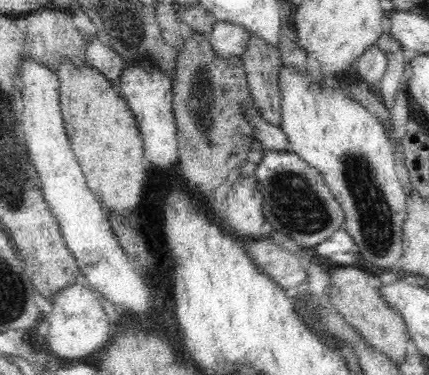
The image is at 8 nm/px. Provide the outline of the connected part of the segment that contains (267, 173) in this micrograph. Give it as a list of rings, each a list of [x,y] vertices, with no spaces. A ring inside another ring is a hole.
[[[264,149],[254,176],[263,194],[262,212],[267,229],[282,232],[310,250],[342,228],[344,211],[332,196],[325,176],[296,153]]]

